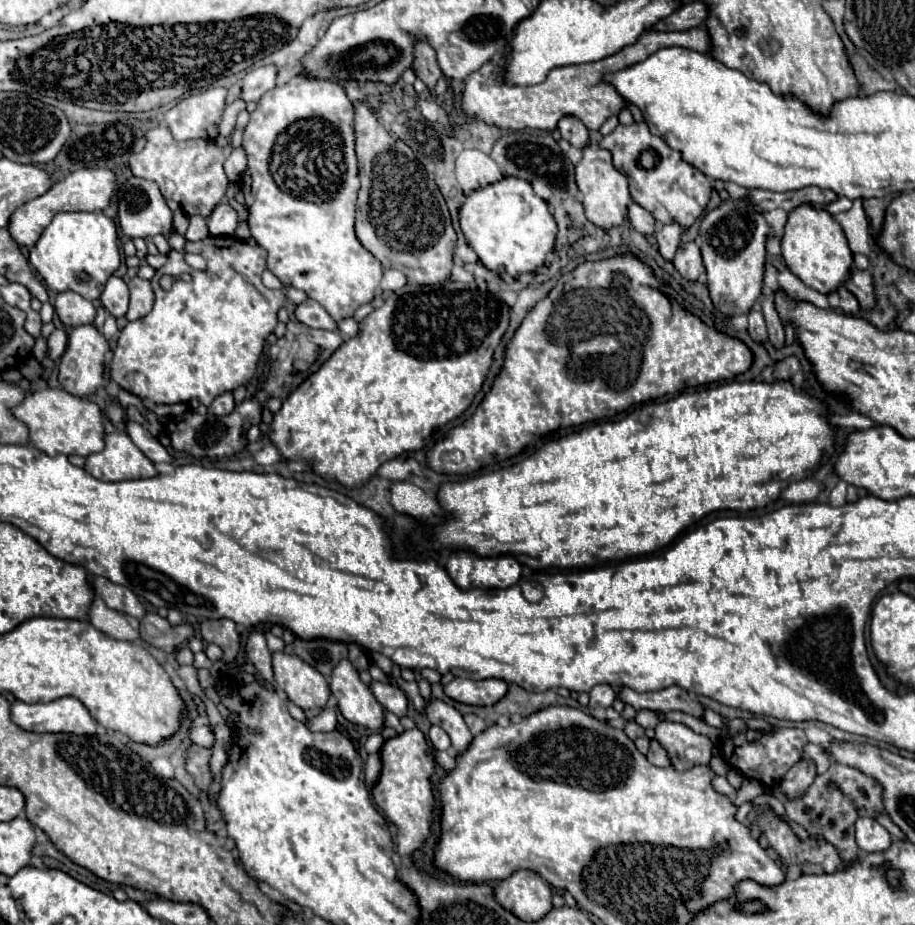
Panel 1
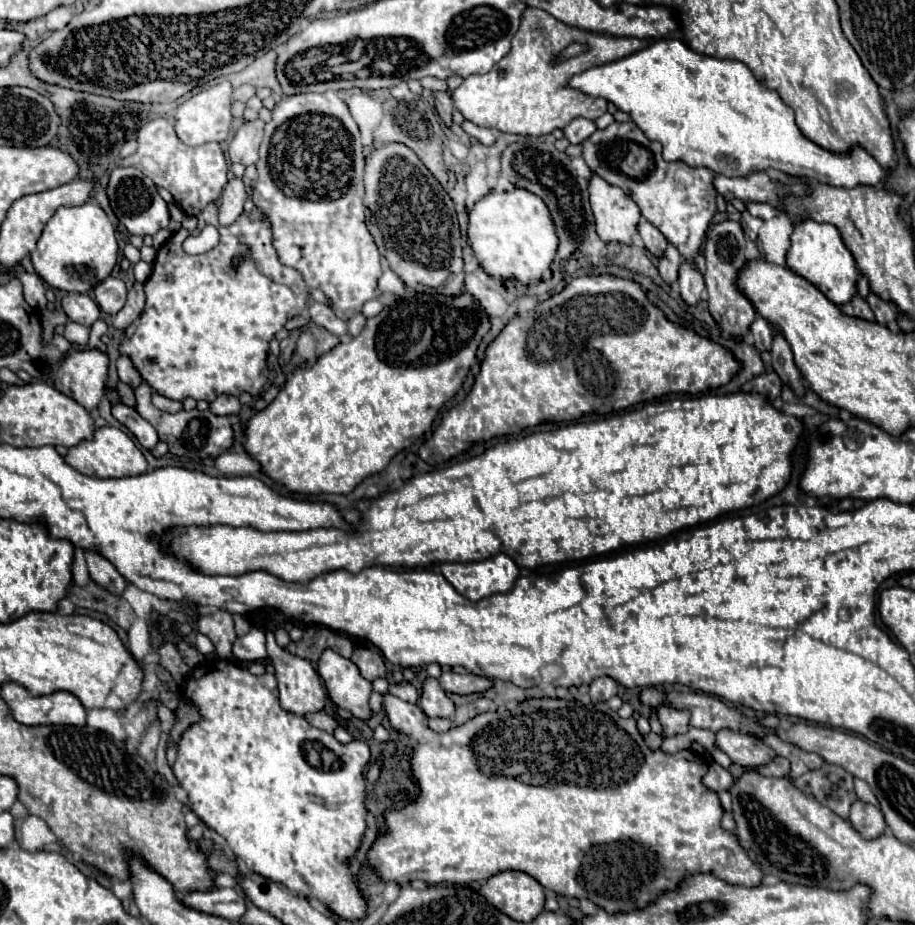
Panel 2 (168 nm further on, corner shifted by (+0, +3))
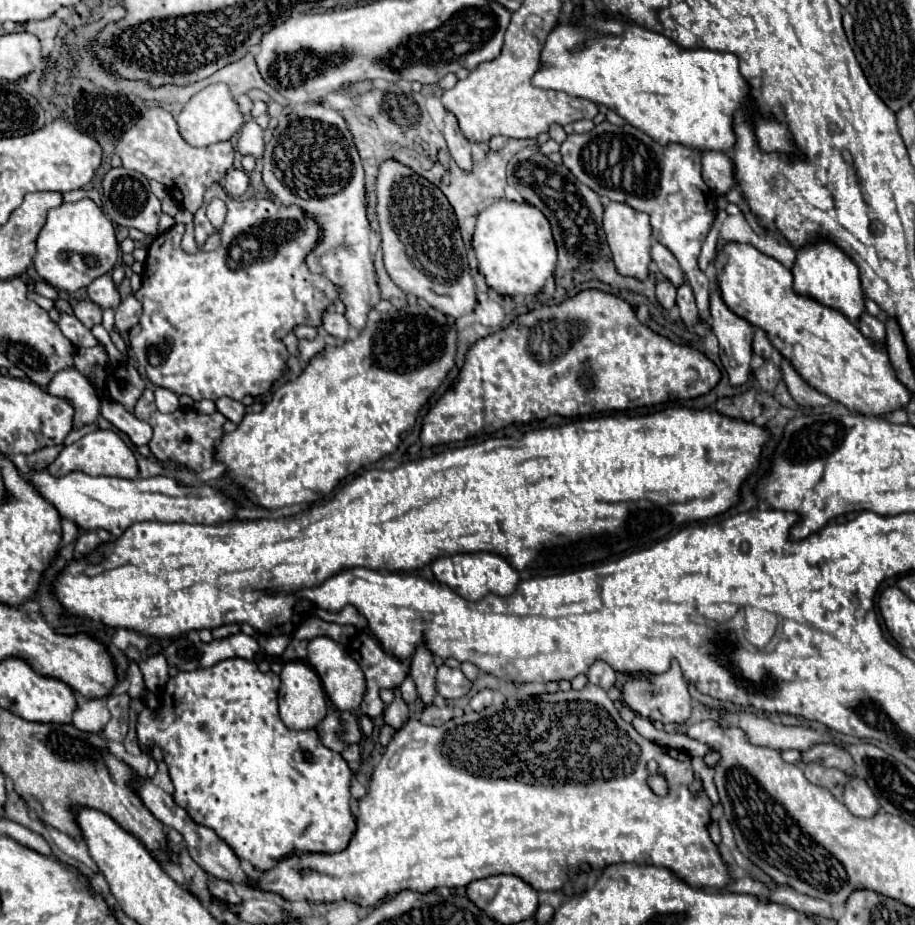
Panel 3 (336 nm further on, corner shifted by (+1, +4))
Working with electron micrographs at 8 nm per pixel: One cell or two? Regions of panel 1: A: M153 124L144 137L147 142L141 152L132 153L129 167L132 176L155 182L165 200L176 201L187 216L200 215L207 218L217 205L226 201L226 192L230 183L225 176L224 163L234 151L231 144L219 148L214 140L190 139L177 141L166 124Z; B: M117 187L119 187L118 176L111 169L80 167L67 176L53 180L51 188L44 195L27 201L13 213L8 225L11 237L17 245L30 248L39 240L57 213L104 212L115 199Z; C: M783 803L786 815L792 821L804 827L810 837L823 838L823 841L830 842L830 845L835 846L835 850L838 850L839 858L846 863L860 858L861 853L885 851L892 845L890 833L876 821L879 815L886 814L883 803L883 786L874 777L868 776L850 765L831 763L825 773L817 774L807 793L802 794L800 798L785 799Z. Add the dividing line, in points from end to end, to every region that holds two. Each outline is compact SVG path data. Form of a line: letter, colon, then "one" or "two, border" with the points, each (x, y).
A: one
B: one
C: two, border (875, 820), (869, 816), (862, 816), (854, 823), (856, 845), (861, 852)

